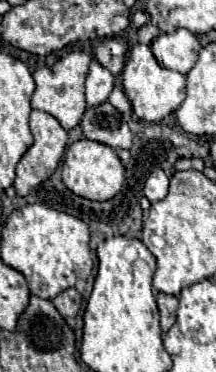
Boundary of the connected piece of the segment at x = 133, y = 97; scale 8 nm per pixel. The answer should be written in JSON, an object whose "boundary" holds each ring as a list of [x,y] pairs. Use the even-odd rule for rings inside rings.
{"boundary":[[[136,45],[130,51],[130,57],[122,71],[122,83],[134,113],[148,123],[158,123],[170,113],[174,113],[186,97],[186,77],[182,73],[160,67],[148,45]]]}

